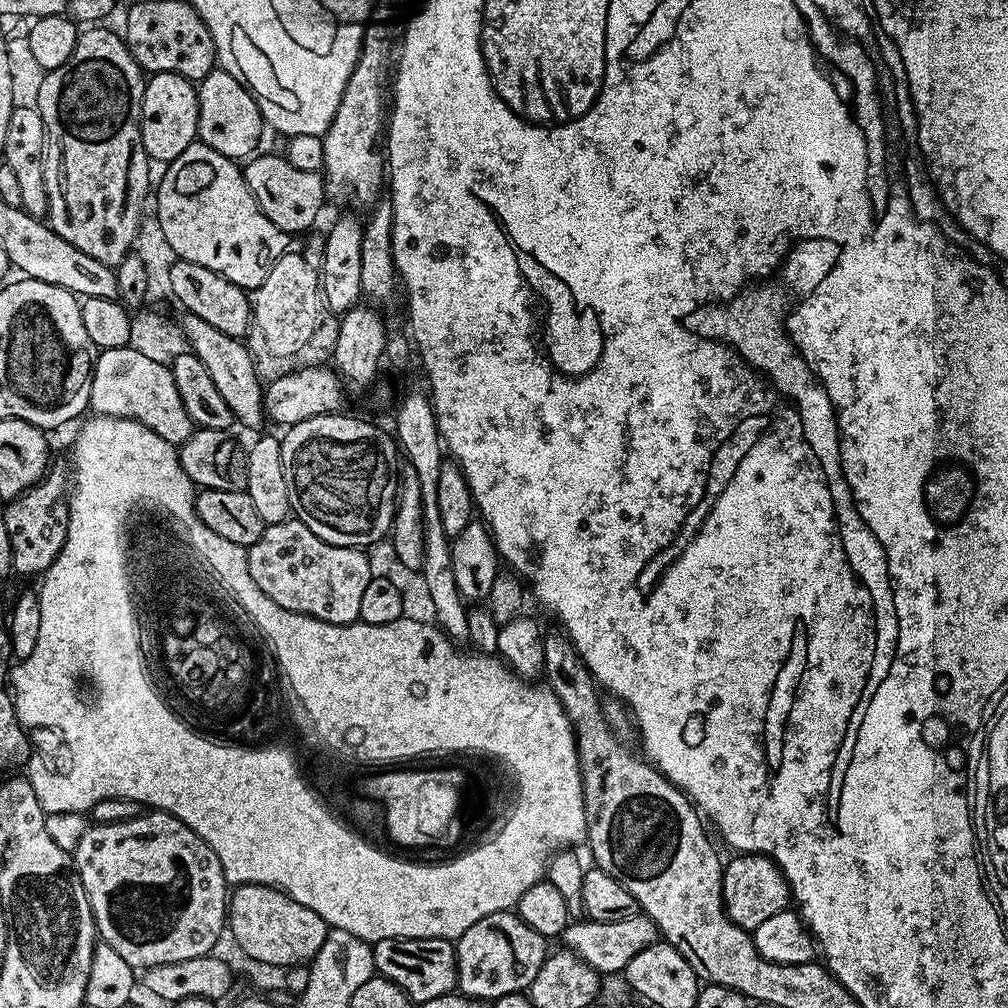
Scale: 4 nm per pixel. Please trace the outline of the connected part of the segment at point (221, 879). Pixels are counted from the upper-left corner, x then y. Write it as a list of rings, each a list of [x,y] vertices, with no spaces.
[[[148,810],[138,818],[126,822],[92,824],[85,827],[74,853],[74,867],[76,875],[79,876],[88,895],[88,901],[96,919],[96,931],[99,939],[114,950],[118,950],[118,954],[122,954],[122,958],[126,958],[126,962],[133,970],[147,970],[170,962],[186,962],[186,958],[207,956],[215,949],[212,947],[219,942],[220,935],[225,935],[230,885],[228,879],[224,877],[222,862],[218,862],[218,854],[214,854],[214,850],[210,850],[210,846],[205,840],[198,838],[198,834],[194,834],[194,830],[190,830],[190,826],[186,826],[177,816],[171,816],[169,812]]]

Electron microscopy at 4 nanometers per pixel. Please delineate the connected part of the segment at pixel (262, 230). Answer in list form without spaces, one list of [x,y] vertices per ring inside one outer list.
[[[193,142],[167,165],[160,189],[156,192],[156,216],[160,219],[160,232],[164,240],[176,251],[182,260],[198,262],[206,270],[214,270],[245,290],[254,290],[264,281],[275,260],[281,259],[289,251],[289,233],[284,232],[258,206],[254,194],[244,181],[241,165],[237,161],[218,154],[210,146]]]

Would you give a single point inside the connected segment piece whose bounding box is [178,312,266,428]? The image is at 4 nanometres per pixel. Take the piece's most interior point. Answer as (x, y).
(227, 359)

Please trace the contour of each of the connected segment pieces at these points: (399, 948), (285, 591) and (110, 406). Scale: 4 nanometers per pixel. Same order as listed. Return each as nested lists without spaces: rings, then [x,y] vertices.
[[[386,938],[375,941],[371,945],[375,971],[384,976],[390,982],[394,982],[412,1000],[413,1005],[422,1002],[430,1002],[430,998],[438,998],[453,991],[457,987],[456,982],[456,946],[451,939],[442,938]]]
[[[289,518],[277,524],[267,525],[258,538],[248,548],[248,578],[256,583],[266,598],[278,602],[285,612],[297,612],[308,617],[318,618],[322,622],[330,622],[333,626],[352,626],[360,620],[362,610],[362,593],[372,580],[374,569],[359,548],[343,548],[330,542],[322,542],[318,534],[311,532],[300,520]]]
[[[132,347],[106,348],[97,355],[96,365],[92,367],[90,408],[93,413],[101,416],[121,416],[127,420],[140,420],[150,430],[154,430],[158,438],[177,446],[190,439],[194,431],[193,420],[178,394],[171,367],[162,361],[155,361],[154,358],[146,358],[146,355],[140,354]]]

